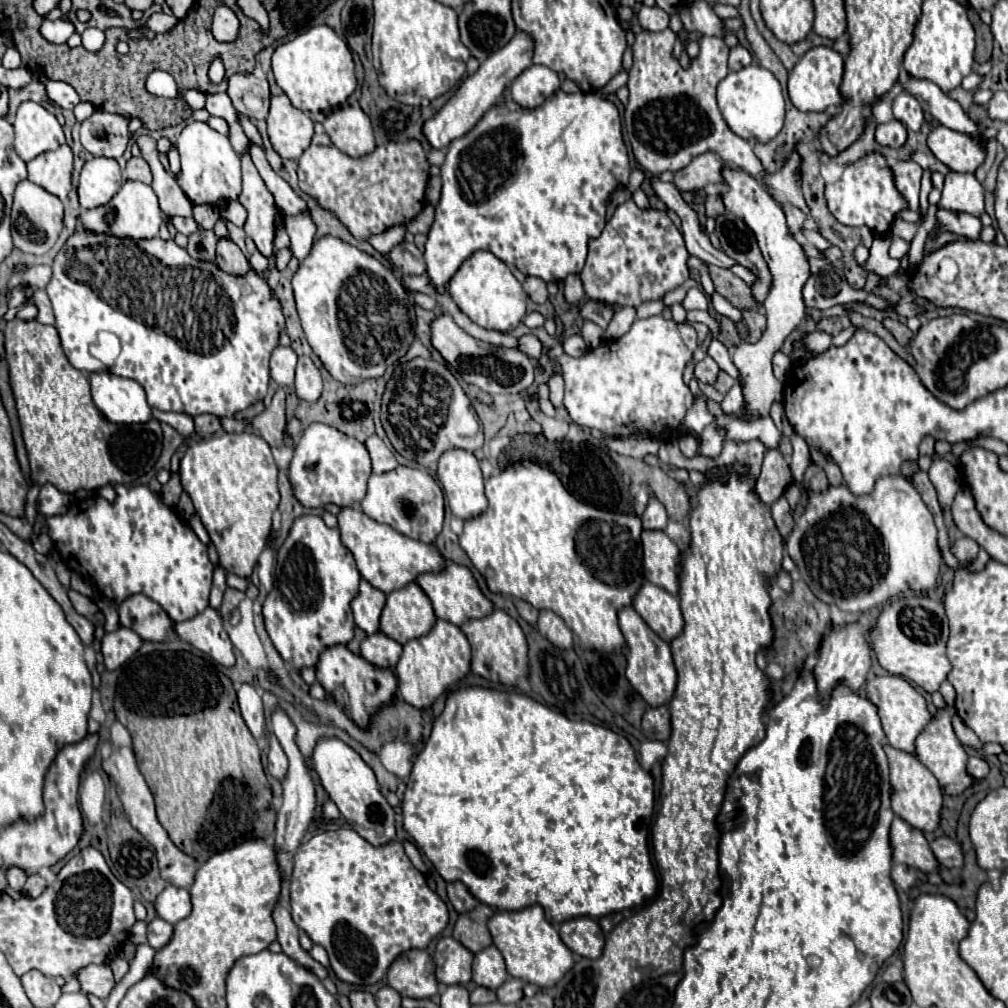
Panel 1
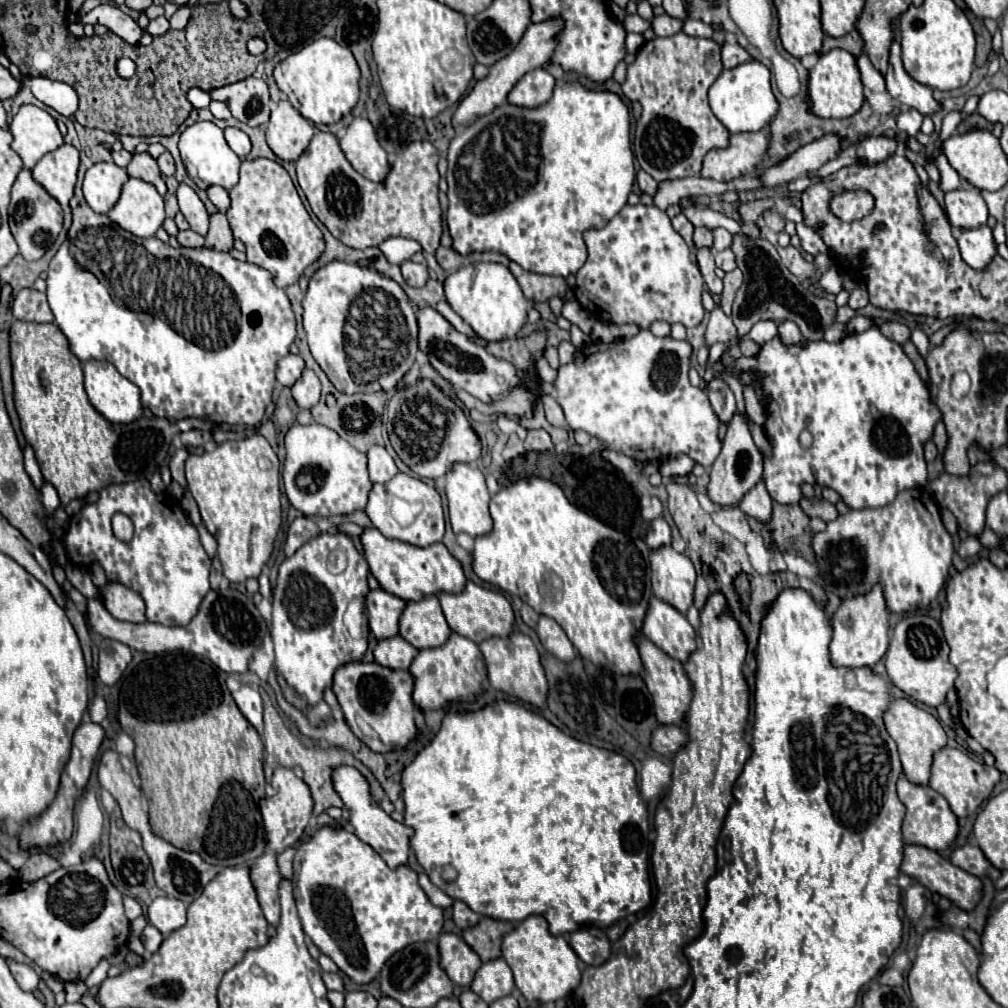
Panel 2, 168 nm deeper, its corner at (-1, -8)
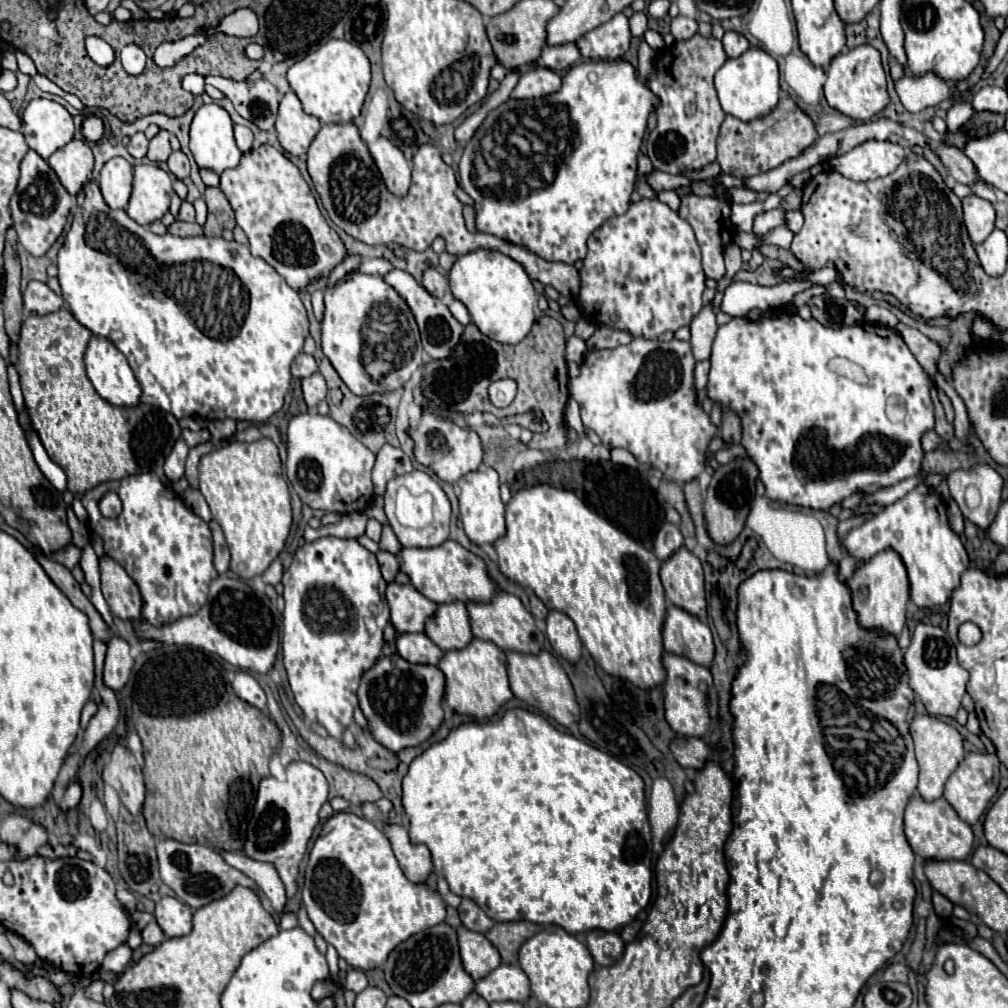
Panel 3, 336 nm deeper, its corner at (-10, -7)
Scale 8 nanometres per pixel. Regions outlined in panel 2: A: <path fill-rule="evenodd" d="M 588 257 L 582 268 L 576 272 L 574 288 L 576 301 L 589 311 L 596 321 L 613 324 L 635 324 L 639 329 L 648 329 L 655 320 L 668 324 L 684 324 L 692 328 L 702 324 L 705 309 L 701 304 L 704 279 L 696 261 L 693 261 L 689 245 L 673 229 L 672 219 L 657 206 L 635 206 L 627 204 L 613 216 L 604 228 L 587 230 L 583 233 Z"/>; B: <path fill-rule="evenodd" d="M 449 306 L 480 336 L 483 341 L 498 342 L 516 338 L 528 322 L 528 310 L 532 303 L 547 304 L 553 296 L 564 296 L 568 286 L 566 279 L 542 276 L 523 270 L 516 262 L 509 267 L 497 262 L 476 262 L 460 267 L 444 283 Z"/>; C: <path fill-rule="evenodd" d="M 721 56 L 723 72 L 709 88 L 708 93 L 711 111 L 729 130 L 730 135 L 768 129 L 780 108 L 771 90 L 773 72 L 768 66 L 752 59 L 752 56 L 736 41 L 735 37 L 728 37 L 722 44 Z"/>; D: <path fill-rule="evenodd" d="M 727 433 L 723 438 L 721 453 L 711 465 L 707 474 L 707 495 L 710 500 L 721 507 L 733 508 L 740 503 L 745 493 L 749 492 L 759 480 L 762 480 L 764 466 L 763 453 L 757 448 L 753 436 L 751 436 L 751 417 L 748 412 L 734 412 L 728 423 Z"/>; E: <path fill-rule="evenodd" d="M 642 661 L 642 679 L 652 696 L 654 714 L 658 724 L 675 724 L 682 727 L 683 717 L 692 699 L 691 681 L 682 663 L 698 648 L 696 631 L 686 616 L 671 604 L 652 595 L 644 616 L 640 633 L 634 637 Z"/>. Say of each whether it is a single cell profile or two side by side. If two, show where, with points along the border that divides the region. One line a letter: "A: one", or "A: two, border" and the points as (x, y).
A: one
B: two, border (508, 267), (517, 281), (520, 290), (531, 303)
C: two, border (752, 60), (739, 63), (729, 69), (724, 69)
D: one
E: two, border (640, 633), (666, 653), (682, 662)

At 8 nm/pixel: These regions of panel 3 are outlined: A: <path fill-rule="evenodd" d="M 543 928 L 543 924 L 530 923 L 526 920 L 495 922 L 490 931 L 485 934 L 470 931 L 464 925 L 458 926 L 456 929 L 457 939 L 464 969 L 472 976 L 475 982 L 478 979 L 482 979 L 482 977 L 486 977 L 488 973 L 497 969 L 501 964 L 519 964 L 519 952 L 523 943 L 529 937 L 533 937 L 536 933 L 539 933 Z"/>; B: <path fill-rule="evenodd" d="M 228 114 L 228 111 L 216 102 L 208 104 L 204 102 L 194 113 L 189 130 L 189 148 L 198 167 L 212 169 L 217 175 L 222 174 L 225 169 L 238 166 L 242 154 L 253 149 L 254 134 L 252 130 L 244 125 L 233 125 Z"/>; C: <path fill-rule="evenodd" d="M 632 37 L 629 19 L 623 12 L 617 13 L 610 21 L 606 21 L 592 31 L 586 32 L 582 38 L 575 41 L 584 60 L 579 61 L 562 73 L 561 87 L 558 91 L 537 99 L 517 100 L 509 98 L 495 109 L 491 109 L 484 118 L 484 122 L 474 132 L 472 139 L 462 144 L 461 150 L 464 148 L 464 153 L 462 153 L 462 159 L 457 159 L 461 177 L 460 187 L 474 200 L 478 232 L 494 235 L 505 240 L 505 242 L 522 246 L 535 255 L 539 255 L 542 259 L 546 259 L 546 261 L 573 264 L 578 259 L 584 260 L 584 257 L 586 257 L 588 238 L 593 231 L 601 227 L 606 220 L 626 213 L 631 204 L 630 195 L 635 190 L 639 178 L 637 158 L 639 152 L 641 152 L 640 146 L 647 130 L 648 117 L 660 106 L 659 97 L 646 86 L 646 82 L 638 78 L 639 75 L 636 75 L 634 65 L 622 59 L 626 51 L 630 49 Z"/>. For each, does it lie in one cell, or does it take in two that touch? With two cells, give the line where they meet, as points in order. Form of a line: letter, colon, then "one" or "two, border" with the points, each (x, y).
A: two, border (485, 934), (499, 953), (502, 963)
B: two, border (233, 125), (232, 133), (235, 144), (243, 153)
C: two, border (621, 58), (602, 59), (584, 59)

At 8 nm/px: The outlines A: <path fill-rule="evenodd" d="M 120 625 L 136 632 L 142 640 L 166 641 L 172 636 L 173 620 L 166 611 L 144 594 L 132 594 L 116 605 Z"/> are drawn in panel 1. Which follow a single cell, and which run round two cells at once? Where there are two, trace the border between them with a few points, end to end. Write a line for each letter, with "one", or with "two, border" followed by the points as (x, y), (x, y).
A: one

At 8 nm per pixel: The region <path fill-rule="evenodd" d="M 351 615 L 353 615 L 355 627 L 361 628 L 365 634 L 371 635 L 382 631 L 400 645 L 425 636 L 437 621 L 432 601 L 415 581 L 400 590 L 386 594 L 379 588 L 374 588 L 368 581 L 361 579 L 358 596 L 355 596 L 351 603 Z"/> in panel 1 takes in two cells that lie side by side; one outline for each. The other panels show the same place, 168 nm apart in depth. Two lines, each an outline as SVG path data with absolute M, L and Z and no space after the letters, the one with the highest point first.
M361 579L358 596L351 603L351 615L355 627L371 635L380 631L380 618L386 604L387 594Z
M414 581L387 594L380 631L404 645L409 640L428 634L436 621L432 601Z

